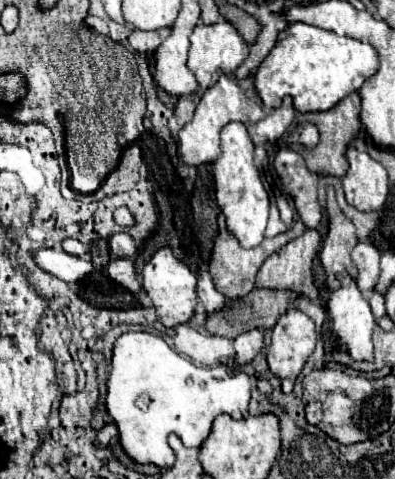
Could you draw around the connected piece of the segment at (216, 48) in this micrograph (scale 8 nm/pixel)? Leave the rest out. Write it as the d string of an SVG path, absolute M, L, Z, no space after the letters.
M215 23L215 25L197 25L191 35L191 49L189 49L189 61L187 67L195 73L199 87L207 89L223 75L231 75L249 55L249 47L245 39L241 39L239 31L229 23Z

